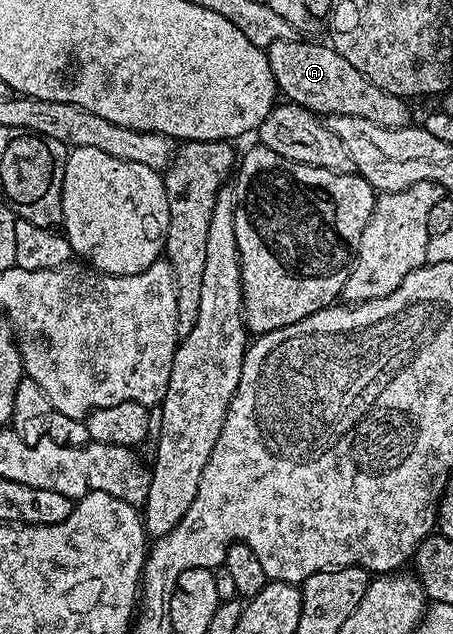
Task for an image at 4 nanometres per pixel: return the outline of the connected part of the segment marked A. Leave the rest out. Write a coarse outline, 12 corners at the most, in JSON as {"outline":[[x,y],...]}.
{"outline":[[324,42],[267,48],[278,92],[321,117],[410,126],[410,104]]}

